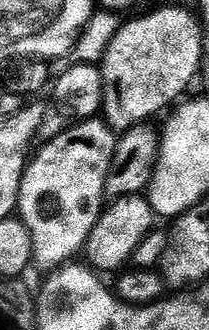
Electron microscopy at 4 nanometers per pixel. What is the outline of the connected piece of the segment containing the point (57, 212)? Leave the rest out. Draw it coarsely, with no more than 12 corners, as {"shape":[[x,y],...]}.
{"shape":[[75,134],[23,171],[17,214],[54,272],[87,245],[105,180]]}

